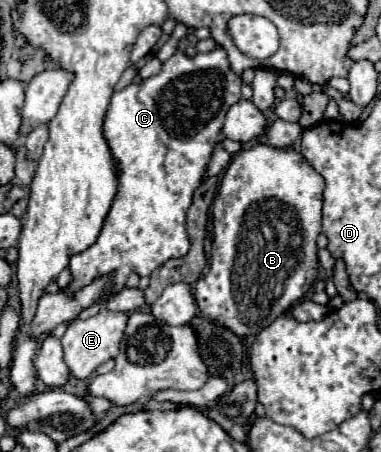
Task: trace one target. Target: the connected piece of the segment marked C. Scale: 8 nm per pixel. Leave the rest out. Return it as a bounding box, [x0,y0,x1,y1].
[64,48,242,302]

